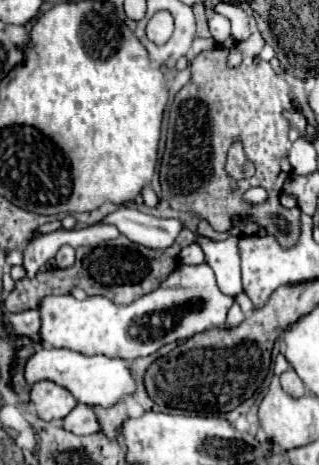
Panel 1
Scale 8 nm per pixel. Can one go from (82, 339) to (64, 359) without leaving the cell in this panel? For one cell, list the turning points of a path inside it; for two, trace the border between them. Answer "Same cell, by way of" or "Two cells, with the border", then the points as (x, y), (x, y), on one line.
Two cells, with the border (43, 347), (74, 350), (87, 356), (102, 354), (115, 358), (124, 358), (129, 362)

